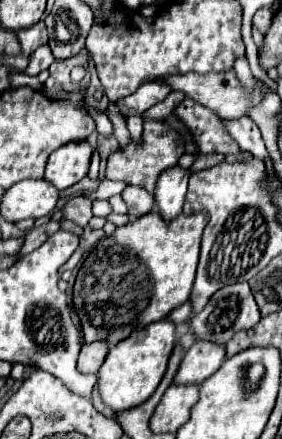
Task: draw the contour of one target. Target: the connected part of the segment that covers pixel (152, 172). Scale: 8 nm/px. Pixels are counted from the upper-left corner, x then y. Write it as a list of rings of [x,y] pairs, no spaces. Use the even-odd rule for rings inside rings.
[[[145,121],[143,123],[143,141],[139,145],[131,141],[125,149],[109,155],[107,179],[127,181],[135,187],[143,187],[149,193],[153,193],[159,173],[169,167],[175,167],[181,155],[183,155],[183,141],[179,139],[179,135],[175,131],[171,131],[163,121]]]

